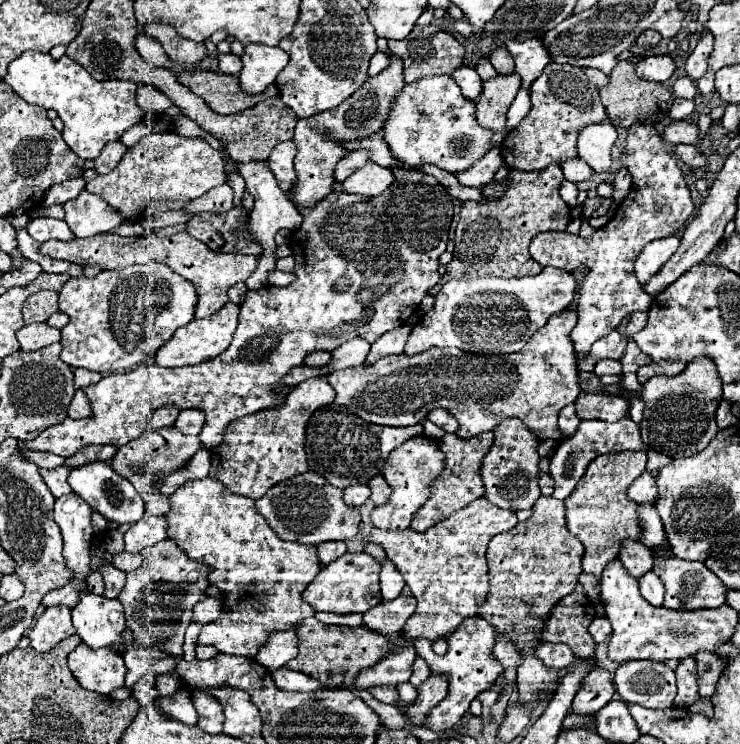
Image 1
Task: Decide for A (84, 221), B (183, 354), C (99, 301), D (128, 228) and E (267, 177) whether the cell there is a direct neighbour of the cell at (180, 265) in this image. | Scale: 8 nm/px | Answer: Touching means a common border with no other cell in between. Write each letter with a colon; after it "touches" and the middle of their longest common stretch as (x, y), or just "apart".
A: touches (91, 235)
B: touches (212, 313)
C: touches (171, 271)
D: touches (126, 236)
E: touches (252, 271)

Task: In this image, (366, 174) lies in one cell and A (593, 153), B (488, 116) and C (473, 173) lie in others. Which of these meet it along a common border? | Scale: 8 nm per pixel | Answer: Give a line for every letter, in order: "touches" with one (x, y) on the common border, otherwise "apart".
A: apart
B: apart
C: apart

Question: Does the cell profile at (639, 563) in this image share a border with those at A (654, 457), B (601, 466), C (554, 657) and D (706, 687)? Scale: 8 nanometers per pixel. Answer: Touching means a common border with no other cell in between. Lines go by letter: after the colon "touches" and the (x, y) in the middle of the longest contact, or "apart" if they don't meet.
A: apart
B: touches (622, 543)
C: apart
D: apart

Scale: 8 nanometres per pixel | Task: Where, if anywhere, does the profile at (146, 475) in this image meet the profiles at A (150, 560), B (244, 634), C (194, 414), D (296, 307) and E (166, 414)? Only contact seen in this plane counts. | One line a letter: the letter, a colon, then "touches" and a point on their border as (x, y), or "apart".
A: apart
B: touches (169, 506)
C: touches (184, 433)
D: touches (133, 439)
E: touches (161, 427)

